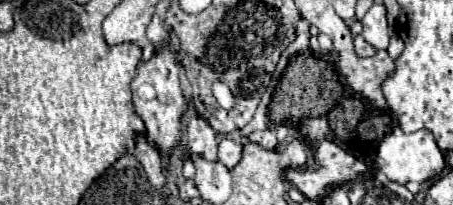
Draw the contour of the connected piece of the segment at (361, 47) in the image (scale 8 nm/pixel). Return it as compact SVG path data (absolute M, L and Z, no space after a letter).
M356 36L354 38L354 50L360 58L366 58L366 56L374 56L376 50L372 50L372 46L368 46L368 42L364 42L362 36Z

